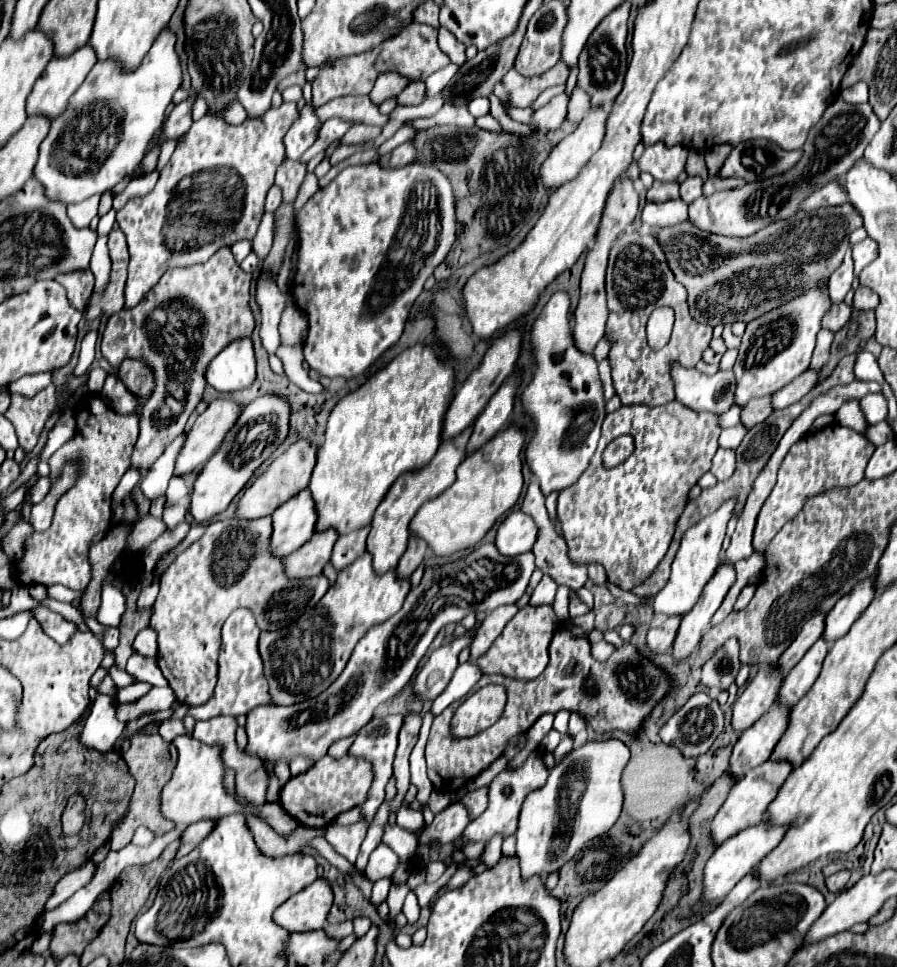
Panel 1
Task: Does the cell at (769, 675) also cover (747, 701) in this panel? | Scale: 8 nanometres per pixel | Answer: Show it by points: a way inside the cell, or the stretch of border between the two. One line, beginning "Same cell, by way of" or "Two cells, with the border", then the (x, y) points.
Same cell, by way of (758, 691)

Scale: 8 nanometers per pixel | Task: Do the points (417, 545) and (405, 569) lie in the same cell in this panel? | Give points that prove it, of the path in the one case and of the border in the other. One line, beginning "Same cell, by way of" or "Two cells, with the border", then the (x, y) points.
Same cell, by way of (407, 556)

